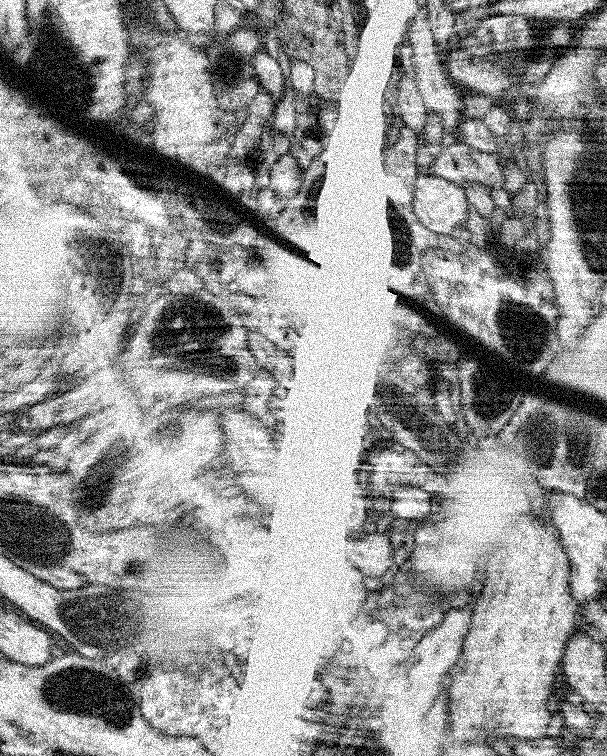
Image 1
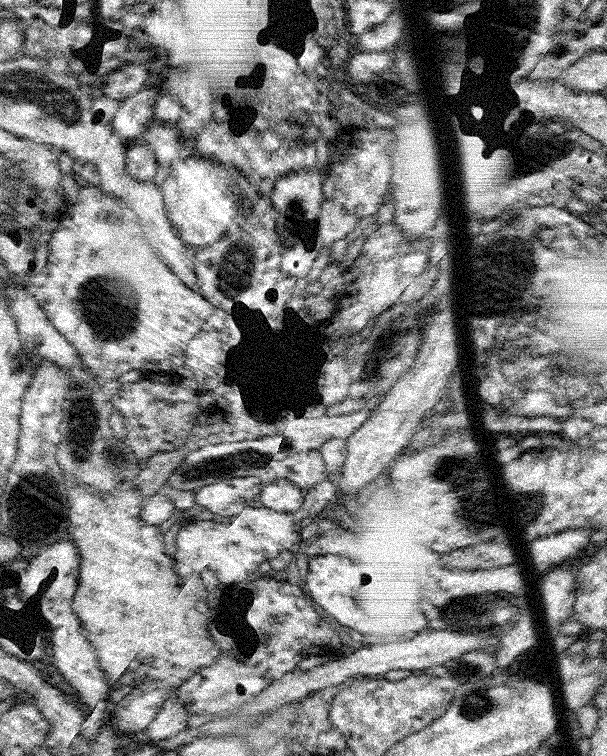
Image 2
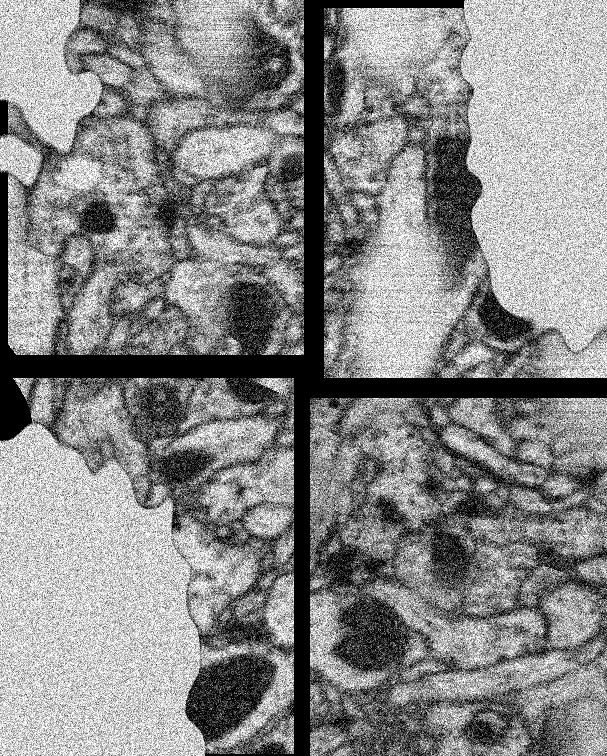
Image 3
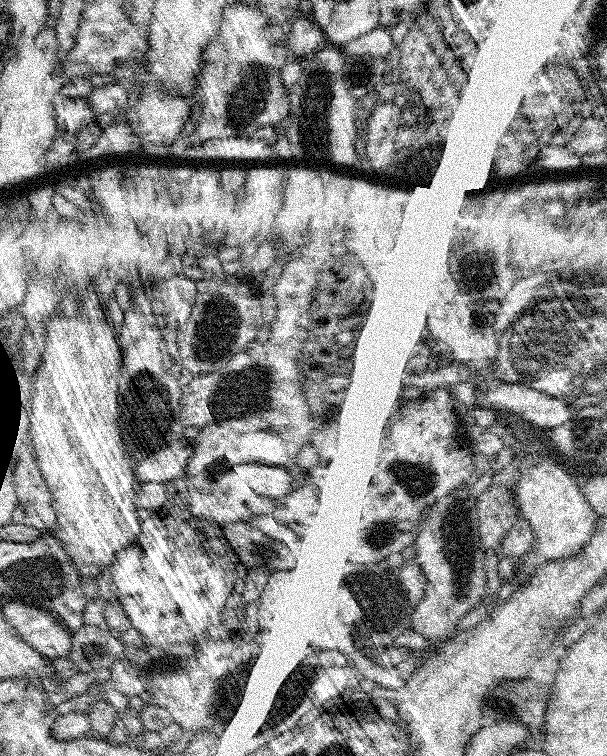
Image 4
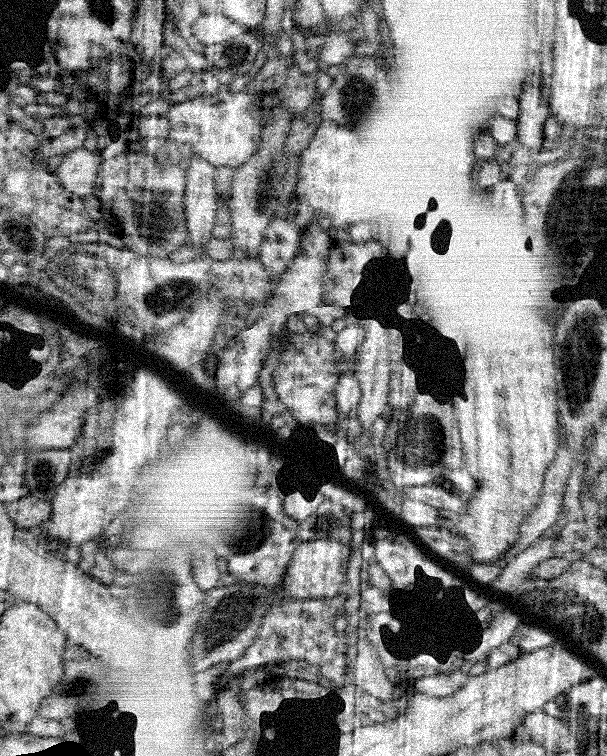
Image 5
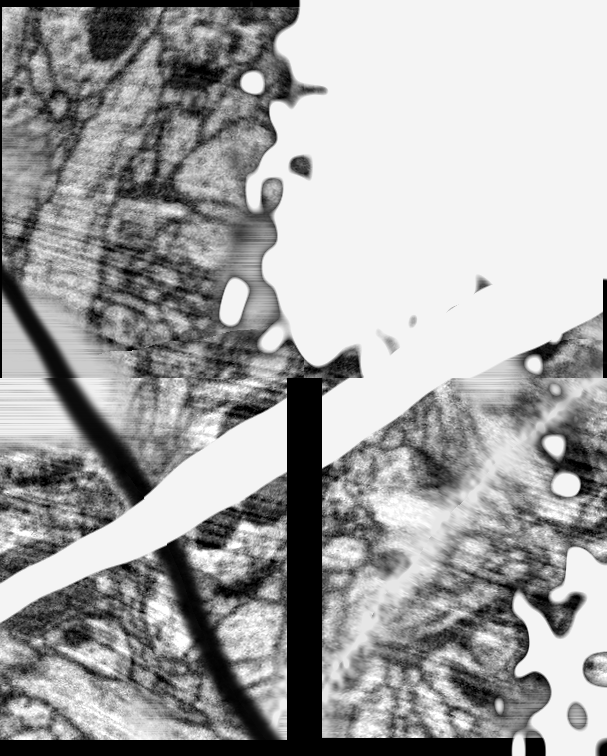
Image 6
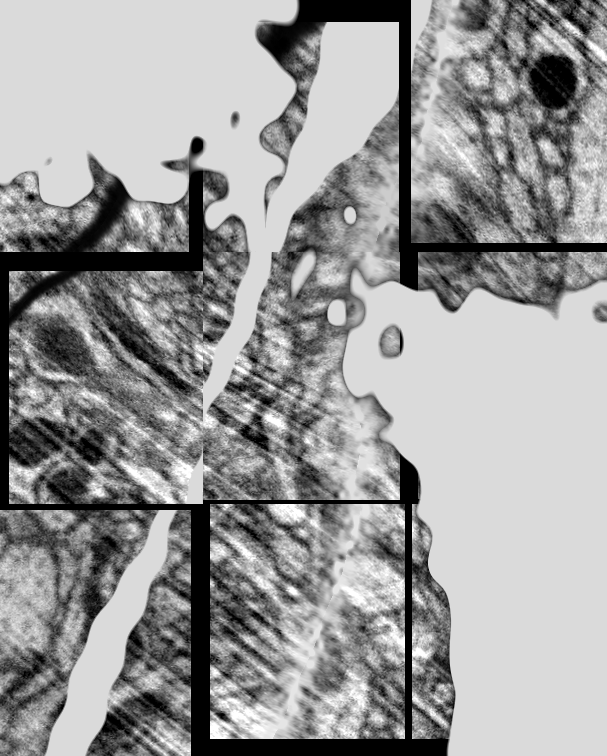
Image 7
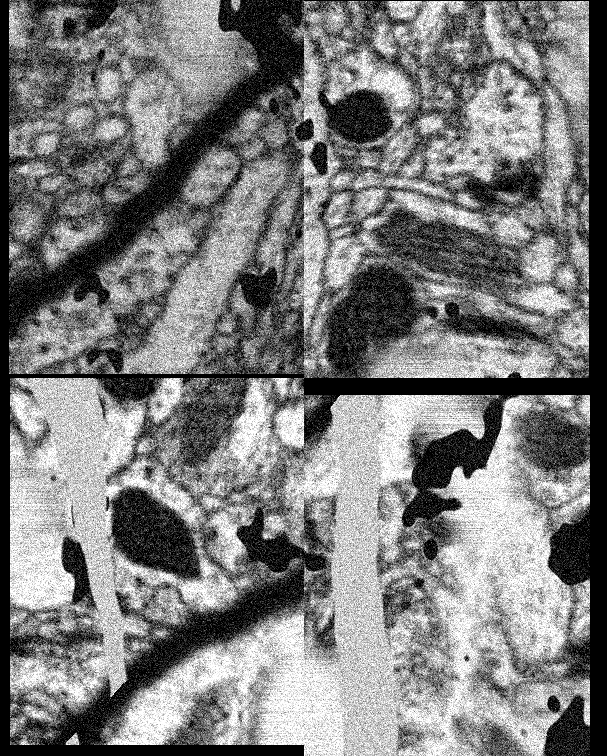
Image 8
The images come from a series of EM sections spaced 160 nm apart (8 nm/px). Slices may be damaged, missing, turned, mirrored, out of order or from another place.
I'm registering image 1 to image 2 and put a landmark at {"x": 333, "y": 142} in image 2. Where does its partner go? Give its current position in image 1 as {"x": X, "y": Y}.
{"x": 264, "y": 143}

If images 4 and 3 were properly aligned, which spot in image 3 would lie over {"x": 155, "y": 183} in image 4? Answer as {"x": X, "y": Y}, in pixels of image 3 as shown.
{"x": 182, "y": 198}

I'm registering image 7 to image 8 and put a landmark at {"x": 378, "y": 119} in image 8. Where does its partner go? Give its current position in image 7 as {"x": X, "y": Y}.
{"x": 534, "y": 72}

